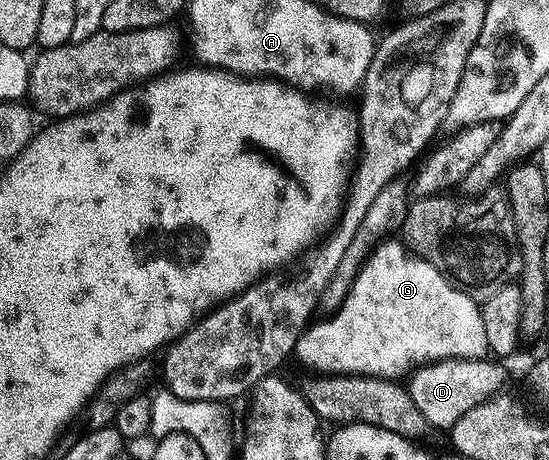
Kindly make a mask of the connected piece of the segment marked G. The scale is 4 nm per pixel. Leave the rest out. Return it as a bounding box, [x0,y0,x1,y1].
[295,241,489,380]

